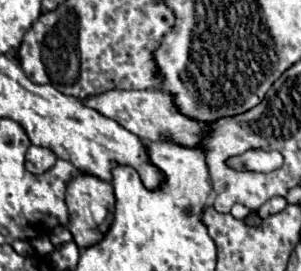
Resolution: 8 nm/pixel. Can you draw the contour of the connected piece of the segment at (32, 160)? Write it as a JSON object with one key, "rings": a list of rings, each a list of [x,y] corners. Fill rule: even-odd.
{"rings":[[[30,145],[28,151],[26,151],[26,169],[30,173],[44,173],[48,171],[52,165],[56,163],[56,155],[46,149],[46,147],[36,147],[36,145]]]}

